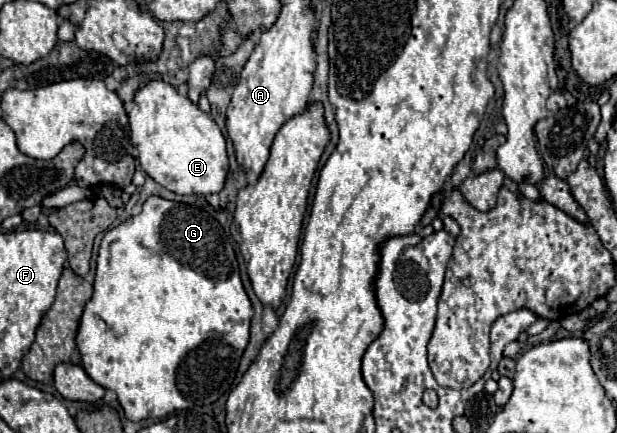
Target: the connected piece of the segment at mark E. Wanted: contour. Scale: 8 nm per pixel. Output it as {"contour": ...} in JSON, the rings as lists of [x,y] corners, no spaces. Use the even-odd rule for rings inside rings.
{"contour":[[[150,80],[134,92],[134,108],[128,114],[130,142],[138,150],[138,162],[150,178],[176,194],[220,192],[228,174],[226,140],[216,122],[164,80]]]}

